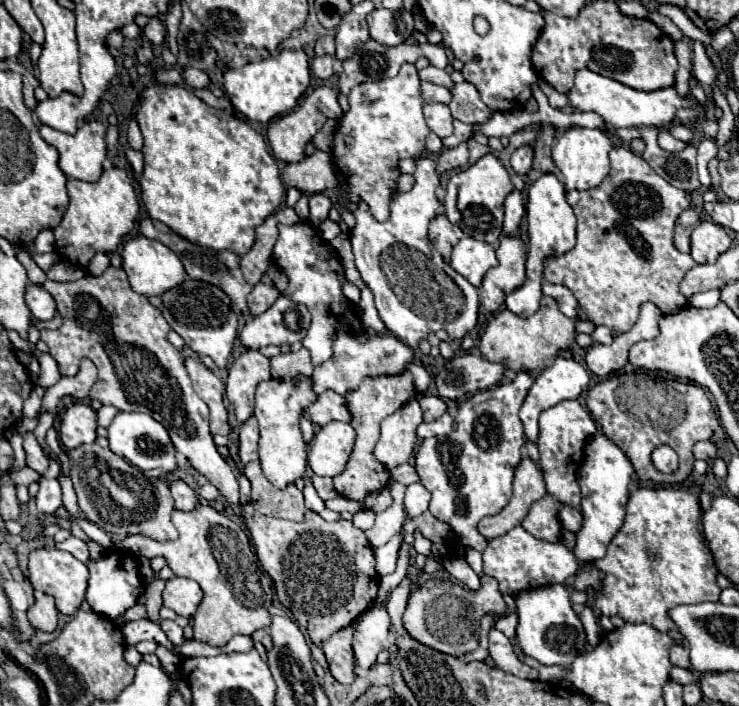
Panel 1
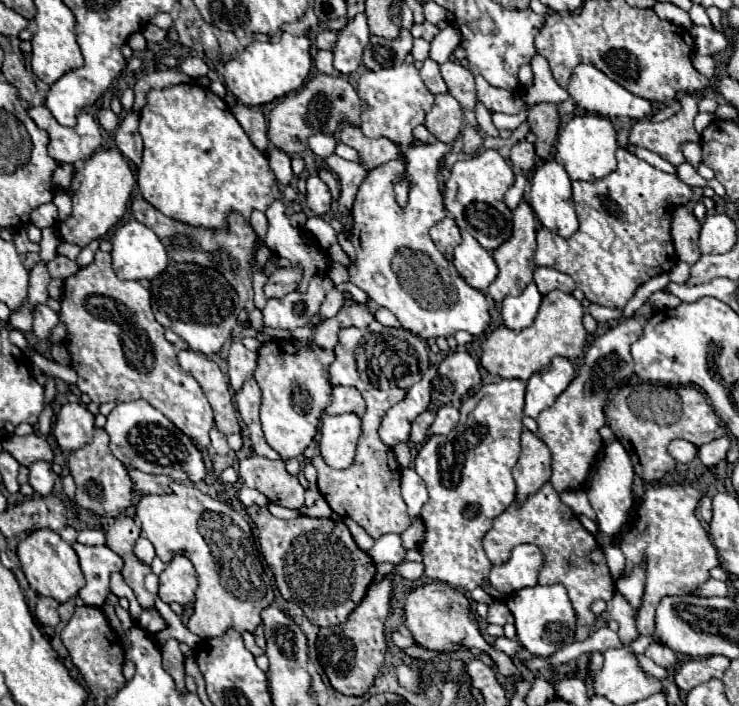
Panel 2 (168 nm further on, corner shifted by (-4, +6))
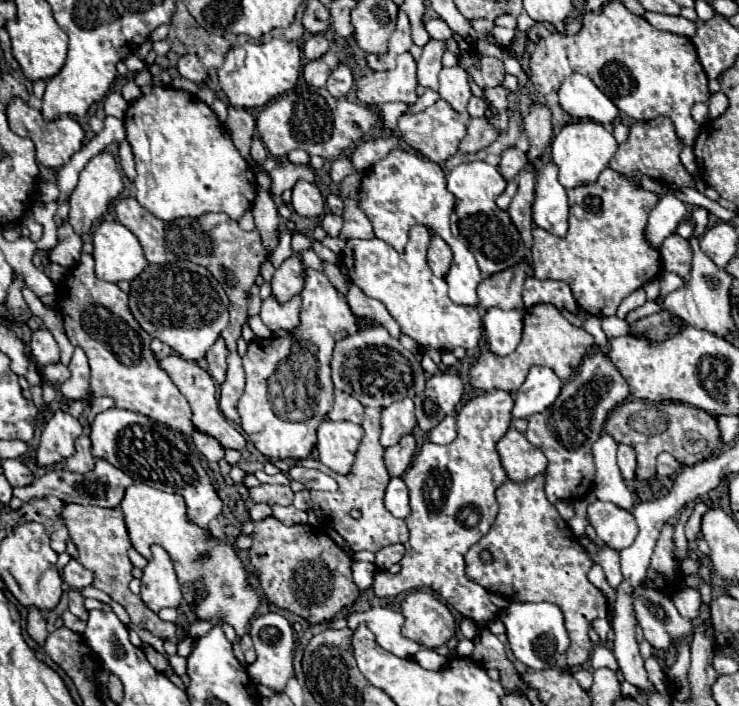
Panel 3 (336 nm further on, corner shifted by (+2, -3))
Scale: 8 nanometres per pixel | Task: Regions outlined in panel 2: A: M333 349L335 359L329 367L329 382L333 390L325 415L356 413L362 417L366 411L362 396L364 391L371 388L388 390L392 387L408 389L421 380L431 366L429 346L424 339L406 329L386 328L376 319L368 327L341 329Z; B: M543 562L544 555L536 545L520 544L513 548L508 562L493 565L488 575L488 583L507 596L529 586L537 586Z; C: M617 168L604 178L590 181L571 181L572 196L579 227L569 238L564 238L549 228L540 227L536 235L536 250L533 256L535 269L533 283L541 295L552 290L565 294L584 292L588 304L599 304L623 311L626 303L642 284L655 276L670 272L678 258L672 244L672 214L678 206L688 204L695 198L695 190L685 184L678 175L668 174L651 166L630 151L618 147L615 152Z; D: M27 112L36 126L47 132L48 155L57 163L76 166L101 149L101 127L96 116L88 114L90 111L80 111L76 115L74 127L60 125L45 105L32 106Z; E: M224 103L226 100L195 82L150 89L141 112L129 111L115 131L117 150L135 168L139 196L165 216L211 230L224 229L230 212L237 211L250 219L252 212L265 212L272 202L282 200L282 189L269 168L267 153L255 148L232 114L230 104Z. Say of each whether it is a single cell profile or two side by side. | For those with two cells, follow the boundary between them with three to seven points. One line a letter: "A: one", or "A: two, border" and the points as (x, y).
A: two, border (333, 387), (336, 384), (348, 385), (355, 387), (361, 393)
B: one
C: two, border (535, 267), (547, 266), (563, 271), (573, 280), (577, 289)
D: one
E: two, border (139, 113), (138, 132), (143, 147), (141, 160), (136, 168)

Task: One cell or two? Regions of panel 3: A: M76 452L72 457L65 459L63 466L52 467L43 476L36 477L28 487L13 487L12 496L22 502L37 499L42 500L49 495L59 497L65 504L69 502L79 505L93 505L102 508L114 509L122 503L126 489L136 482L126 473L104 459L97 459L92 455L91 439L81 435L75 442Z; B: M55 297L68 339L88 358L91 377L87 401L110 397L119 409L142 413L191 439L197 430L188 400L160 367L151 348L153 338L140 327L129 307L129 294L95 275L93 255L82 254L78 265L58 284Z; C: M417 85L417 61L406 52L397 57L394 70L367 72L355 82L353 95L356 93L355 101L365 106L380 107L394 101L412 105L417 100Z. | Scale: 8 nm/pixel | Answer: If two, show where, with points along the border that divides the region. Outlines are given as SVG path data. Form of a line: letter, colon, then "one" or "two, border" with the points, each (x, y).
A: two, border (96, 458), (94, 468), (85, 473), (71, 472), (66, 470), (63, 465)
B: one
C: one

